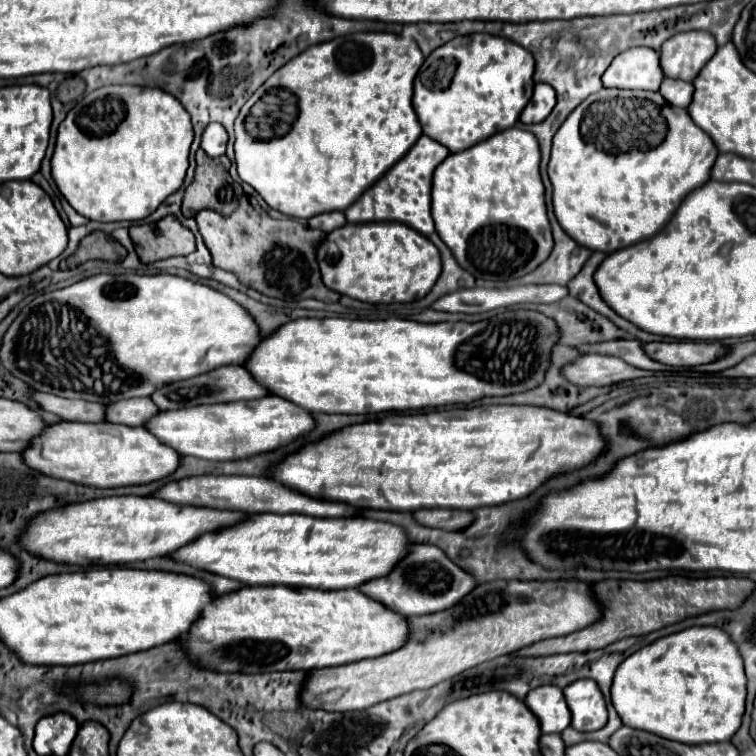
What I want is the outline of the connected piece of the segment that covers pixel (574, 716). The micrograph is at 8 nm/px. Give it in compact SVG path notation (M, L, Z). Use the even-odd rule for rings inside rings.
M579 679L563 689L571 711L571 727L577 731L597 731L607 723L603 695L595 681Z

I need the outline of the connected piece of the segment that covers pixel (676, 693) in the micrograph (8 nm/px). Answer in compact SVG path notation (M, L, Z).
M691 627L635 651L615 671L611 703L623 725L687 745L729 741L741 725L747 679L735 643L717 627Z

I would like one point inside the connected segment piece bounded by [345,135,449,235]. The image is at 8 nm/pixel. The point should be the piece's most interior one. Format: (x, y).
(403, 194)

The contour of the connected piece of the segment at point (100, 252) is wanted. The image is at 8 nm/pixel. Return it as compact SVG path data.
M93 231L91 235L87 235L79 243L77 251L71 255L71 263L73 265L81 265L81 263L85 263L89 259L119 261L119 259L125 259L125 255L127 255L127 251L117 239L109 237L103 231Z

